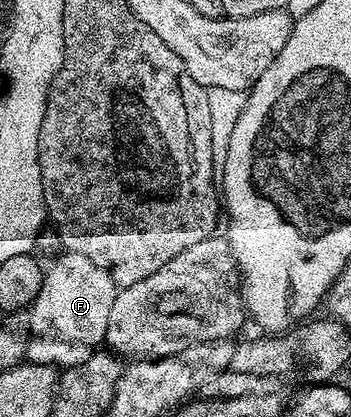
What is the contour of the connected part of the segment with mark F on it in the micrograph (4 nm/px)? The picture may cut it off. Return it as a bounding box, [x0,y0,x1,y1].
[27,250,117,368]

